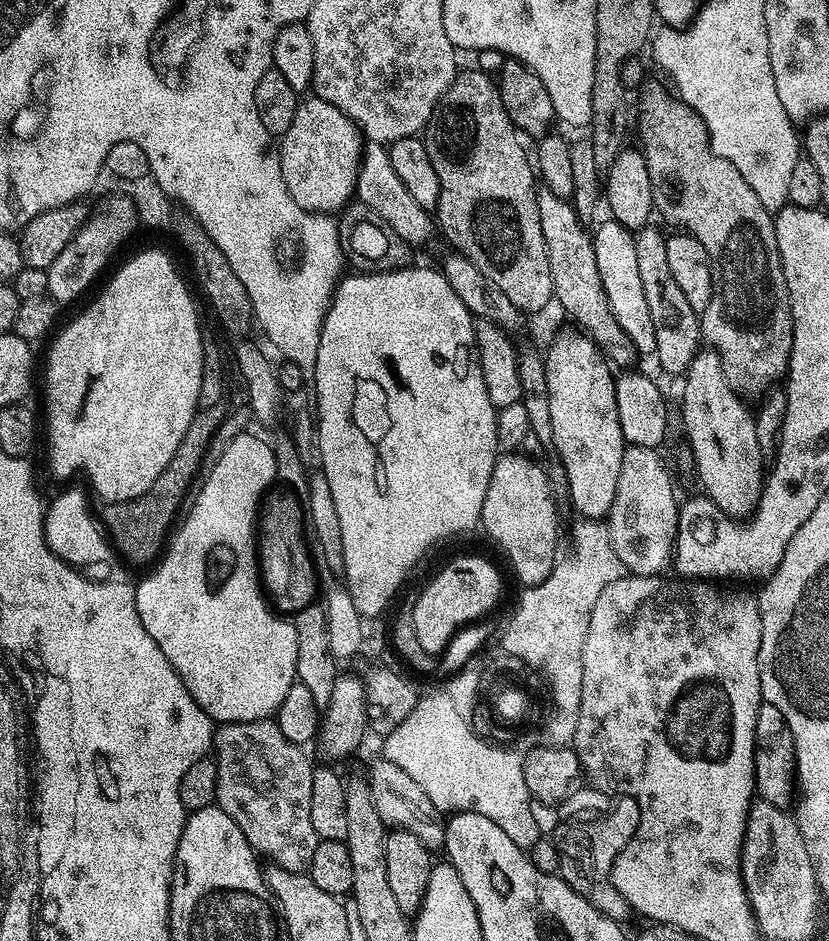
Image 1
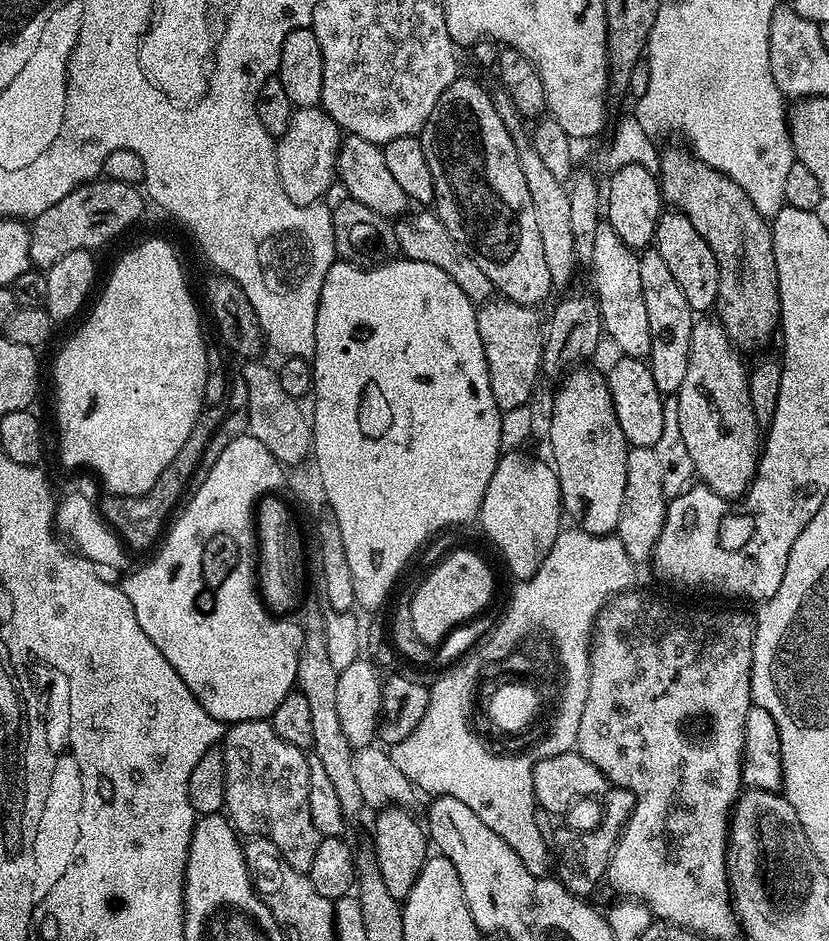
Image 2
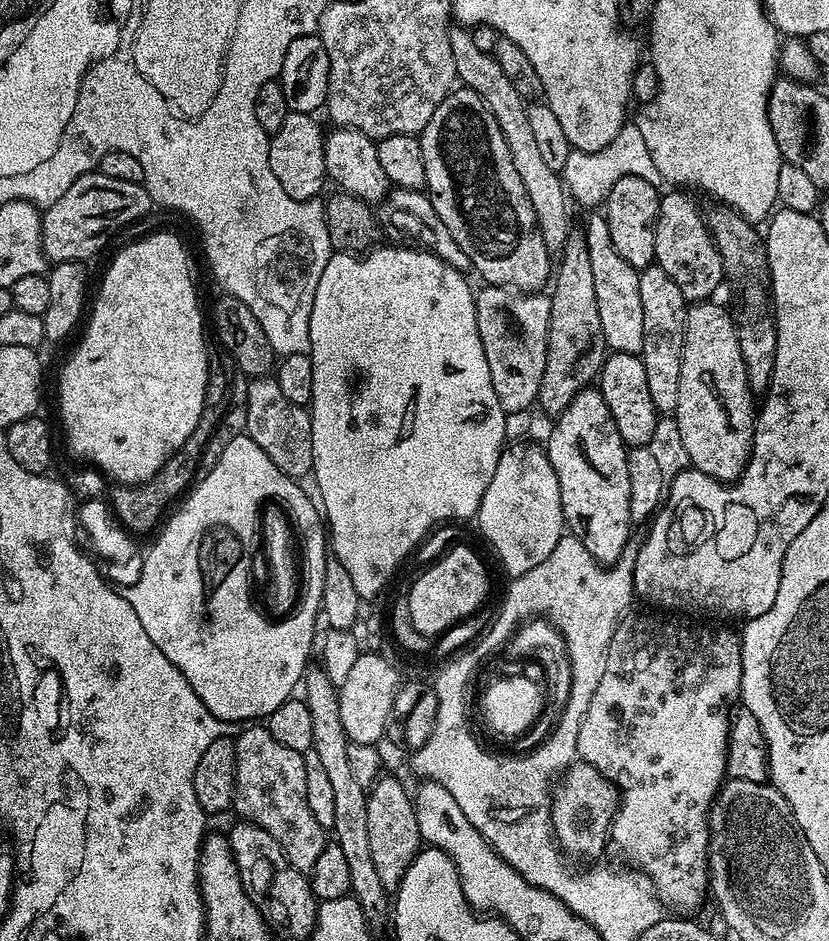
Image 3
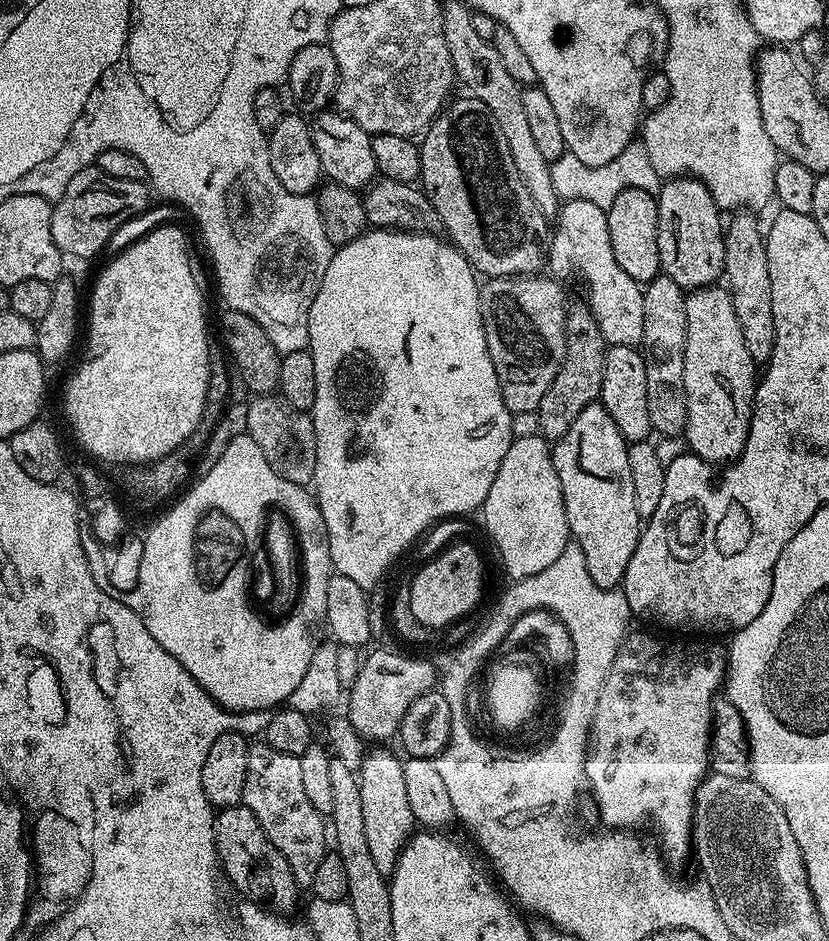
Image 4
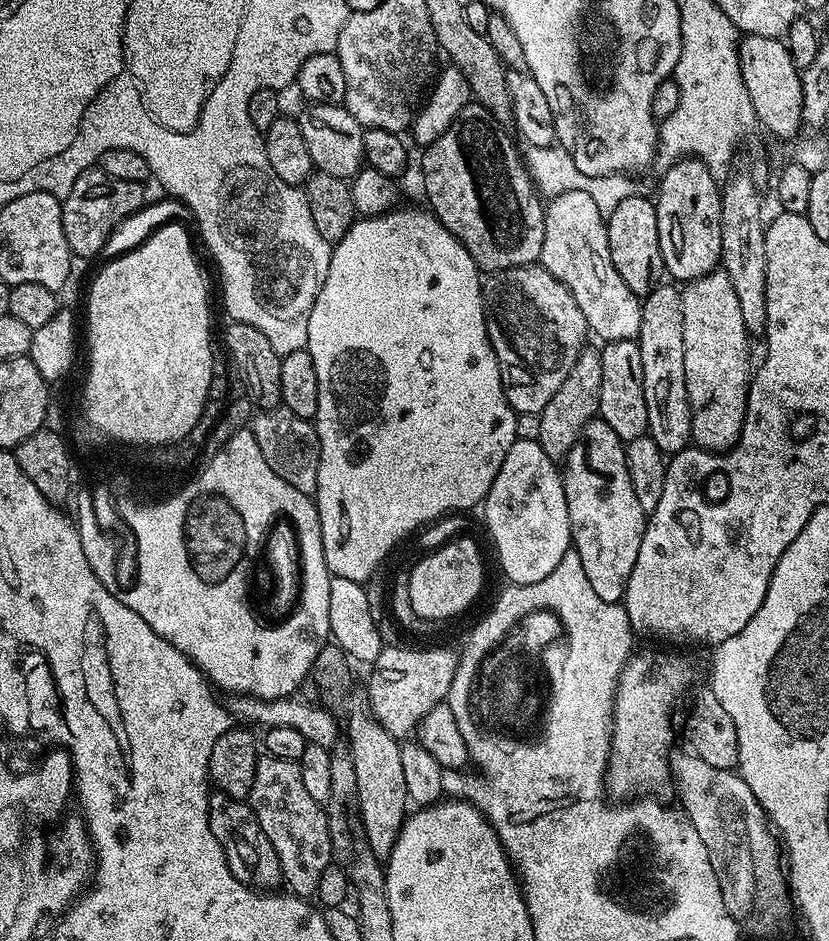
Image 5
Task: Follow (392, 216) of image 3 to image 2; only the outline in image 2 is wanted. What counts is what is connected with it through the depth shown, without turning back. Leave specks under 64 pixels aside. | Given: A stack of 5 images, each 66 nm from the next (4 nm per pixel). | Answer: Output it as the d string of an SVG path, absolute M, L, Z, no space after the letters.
M409 211L395 221L394 227L396 247L401 257L418 262L430 262L430 266L438 266L438 270L450 274L450 278L454 278L454 282L458 282L462 294L466 294L466 298L470 298L477 306L493 299L494 289L490 278L486 278L485 272L478 267L478 262L474 262L474 258L470 258L470 254L454 238L454 234L450 234L450 230L446 230L443 222L436 217L435 211Z

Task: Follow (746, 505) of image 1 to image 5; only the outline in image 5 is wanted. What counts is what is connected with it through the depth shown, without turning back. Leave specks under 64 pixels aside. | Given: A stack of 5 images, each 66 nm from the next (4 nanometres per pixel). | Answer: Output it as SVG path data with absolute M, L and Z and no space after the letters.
M717 270L706 274L697 280L689 280L683 285L680 297L682 298L682 350L684 351L684 361L686 362L686 394L688 401L692 407L692 438L691 443L695 447L706 451L723 454L738 442L738 438L742 434L742 426L746 418L746 402L748 401L748 386L752 382L754 375L754 360L752 364L752 356L748 353L748 343L750 337L746 326L742 322L742 309L738 306L738 297L734 294L734 286L730 283L730 278L722 270Z

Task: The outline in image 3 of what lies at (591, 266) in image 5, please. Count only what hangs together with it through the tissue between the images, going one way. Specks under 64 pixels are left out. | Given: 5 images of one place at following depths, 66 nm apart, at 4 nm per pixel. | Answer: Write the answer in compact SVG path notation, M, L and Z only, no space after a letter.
M592 215L596 216L589 218L584 237L590 250L590 267L594 269L594 298L598 298L604 343L613 352L639 354L644 345L642 298L638 291L639 271L630 266L630 262L626 262L626 258L622 258L618 250L614 250L614 242L610 242L610 230L603 215Z

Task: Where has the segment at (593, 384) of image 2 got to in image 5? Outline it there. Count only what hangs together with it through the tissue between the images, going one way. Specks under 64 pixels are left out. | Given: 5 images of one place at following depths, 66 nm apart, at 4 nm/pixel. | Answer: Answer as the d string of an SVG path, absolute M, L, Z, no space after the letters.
M597 418L586 422L584 432L580 435L579 441L568 451L568 455L562 462L564 493L566 494L566 506L568 507L570 530L572 531L572 548L578 554L578 558L582 558L582 570L586 570L586 579L589 580L594 594L598 594L598 598L602 598L602 602L610 602L611 604L619 604L623 601L626 582L630 582L630 570L634 570L634 561L638 559L638 546L642 546L646 523L646 513L642 510L642 506L638 506L638 498L634 494L634 482L630 482L630 470L626 466L624 445L625 441L620 440L618 434L614 434L614 430L610 430L610 426L606 426L604 420Z

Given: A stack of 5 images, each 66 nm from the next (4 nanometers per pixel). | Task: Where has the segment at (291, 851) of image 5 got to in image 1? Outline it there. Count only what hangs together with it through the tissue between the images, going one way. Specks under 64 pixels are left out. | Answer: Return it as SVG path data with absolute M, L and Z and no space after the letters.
M275 719L255 720L254 722L242 722L241 724L220 724L214 732L214 759L216 761L216 769L218 770L218 790L216 791L216 804L226 814L230 814L230 818L234 818L234 822L238 826L238 830L242 830L242 834L246 838L246 842L250 842L252 851L261 857L269 856L271 863L277 868L285 868L291 872L304 872L308 868L311 859L314 856L315 847L320 842L320 837L316 835L314 830L314 821L310 818L310 790L314 786L314 778L312 770L313 761L308 761L308 756L303 747L294 742L290 742L282 735L282 730L278 730Z

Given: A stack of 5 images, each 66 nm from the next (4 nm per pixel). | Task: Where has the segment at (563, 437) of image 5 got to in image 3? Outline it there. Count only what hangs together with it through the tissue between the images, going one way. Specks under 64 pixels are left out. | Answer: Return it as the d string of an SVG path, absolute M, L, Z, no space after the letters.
M583 231L568 233L564 251L558 256L551 288L548 361L546 374L542 374L542 386L538 390L538 408L549 418L555 418L564 413L566 406L574 402L583 388L589 387L599 377L606 355L598 298L594 298L594 269L590 267L590 250Z

